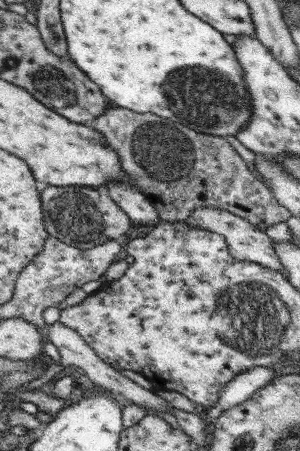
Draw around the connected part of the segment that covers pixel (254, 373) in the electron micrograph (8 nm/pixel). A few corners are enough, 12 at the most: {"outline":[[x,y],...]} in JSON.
{"outline":[[254,366],[236,375],[207,408],[205,423],[214,424],[229,407],[242,403],[272,382],[278,371]]}

